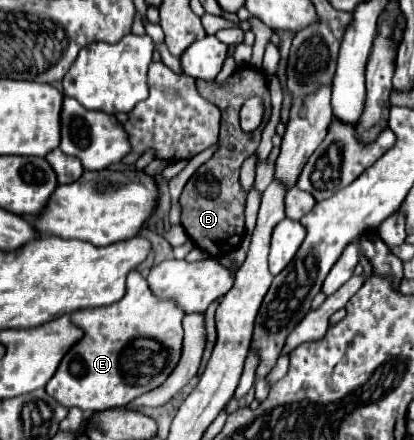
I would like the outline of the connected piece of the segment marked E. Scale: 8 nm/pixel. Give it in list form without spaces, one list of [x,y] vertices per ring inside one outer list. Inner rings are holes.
[[[138,270],[128,276],[128,292],[120,302],[106,308],[84,308],[70,318],[84,330],[84,338],[62,358],[54,378],[46,384],[46,392],[64,408],[80,408],[88,414],[122,408],[140,394],[158,388],[180,360],[184,312],[172,298],[156,298]],[[128,346],[130,370],[124,360]]]

